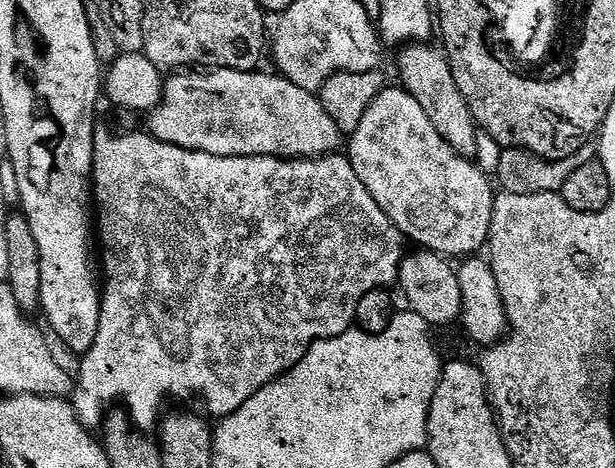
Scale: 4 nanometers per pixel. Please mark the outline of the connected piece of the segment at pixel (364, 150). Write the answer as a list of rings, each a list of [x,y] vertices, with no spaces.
[[[384,87],[377,99],[369,103],[369,111],[365,111],[357,131],[350,133],[349,141],[351,166],[353,171],[357,171],[357,179],[365,183],[377,207],[385,211],[387,218],[403,232],[408,242],[416,241],[419,244],[416,246],[447,259],[463,259],[478,254],[475,252],[486,246],[496,190],[489,177],[487,182],[486,175],[477,166],[471,165],[475,163],[453,151],[453,147],[449,147],[449,143],[437,135],[433,123],[429,123],[425,111],[421,111],[413,95],[409,95],[402,87]]]

